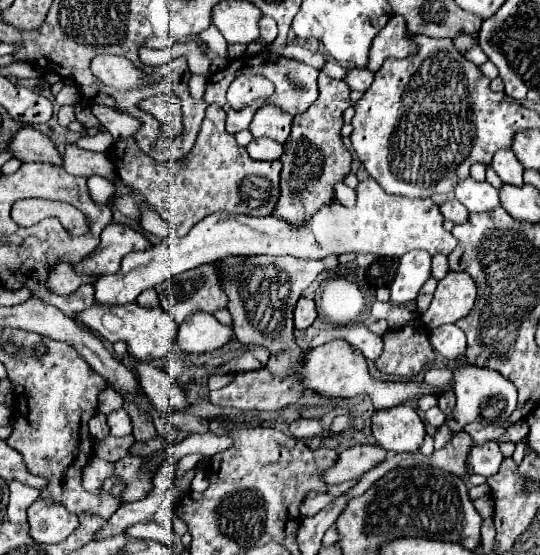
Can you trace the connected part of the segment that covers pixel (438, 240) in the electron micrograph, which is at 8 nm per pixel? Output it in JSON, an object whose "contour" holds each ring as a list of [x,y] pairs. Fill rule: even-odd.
{"contour":[[[368,178],[356,186],[356,204],[352,208],[342,206],[338,200],[324,204],[302,226],[288,224],[276,216],[254,217],[242,214],[216,212],[200,220],[182,238],[164,238],[148,250],[130,252],[124,256],[122,266],[112,276],[100,276],[96,280],[96,302],[110,306],[124,306],[136,300],[142,290],[178,276],[180,272],[210,264],[218,258],[232,254],[272,254],[272,256],[296,256],[296,258],[326,258],[330,254],[346,252],[370,252],[376,256],[404,256],[414,248],[448,256],[456,248],[456,238],[442,228],[444,216],[430,198],[404,198],[384,192],[376,180]]]}

